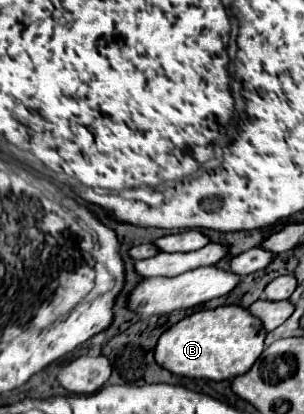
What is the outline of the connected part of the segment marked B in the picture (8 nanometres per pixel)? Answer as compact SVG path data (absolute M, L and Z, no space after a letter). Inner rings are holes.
M221 305L217 309L197 311L171 325L157 341L155 361L167 371L191 377L225 381L247 373L263 353L267 331L261 321L239 305Z

